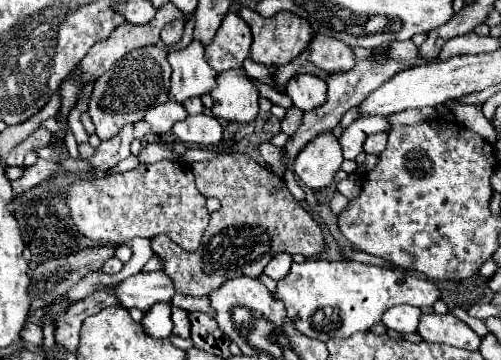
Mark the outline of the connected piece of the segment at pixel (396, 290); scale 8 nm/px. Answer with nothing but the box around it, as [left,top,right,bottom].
[276,259,440,341]

